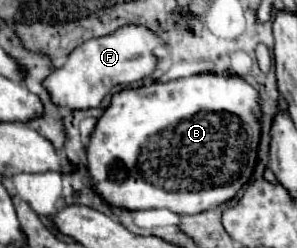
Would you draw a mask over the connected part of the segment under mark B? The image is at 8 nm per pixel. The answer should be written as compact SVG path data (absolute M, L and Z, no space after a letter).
M202 73L202 75L192 75L186 79L176 79L176 81L168 81L168 83L150 83L138 89L122 89L120 93L116 93L110 101L110 105L106 107L106 111L100 115L92 135L90 135L90 143L86 149L86 169L90 173L92 179L92 187L96 189L96 193L112 207L124 207L128 211L138 211L138 209L168 209L172 213L178 215L194 215L194 213L202 213L214 205L220 205L228 199L232 199L238 189L248 181L248 177L252 175L254 163L256 163L256 147L258 147L258 139L260 139L260 97L254 91L252 85L248 85L246 81L242 81L240 77L234 75L212 75L212 73Z

